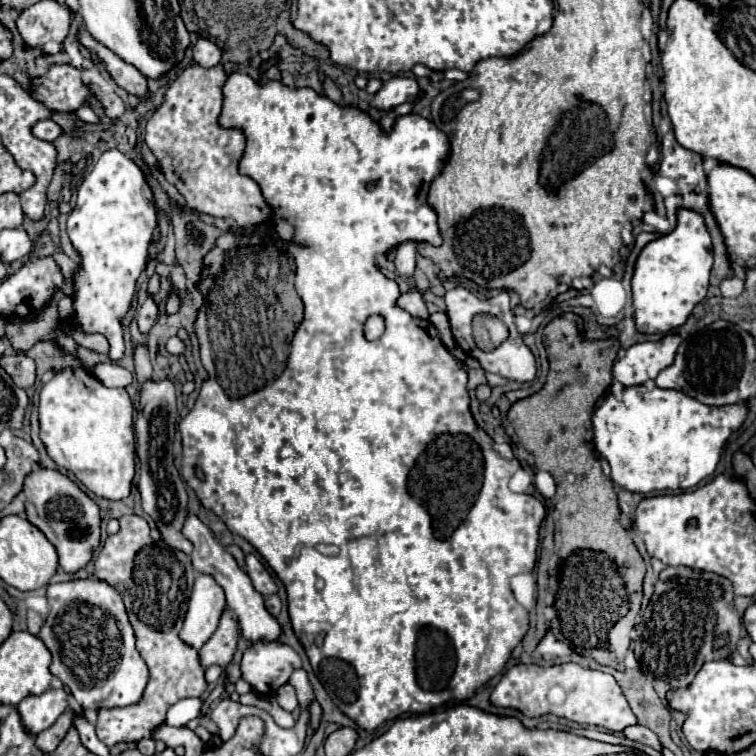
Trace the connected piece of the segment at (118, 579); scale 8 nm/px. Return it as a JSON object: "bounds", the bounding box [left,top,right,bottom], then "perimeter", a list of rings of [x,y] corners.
{"bounds":[94,515,206,747],"perimeter":[[[128,515],[120,519],[120,531],[104,541],[104,547],[94,561],[96,577],[114,585],[128,609],[130,623],[136,631],[136,649],[150,669],[150,681],[138,703],[128,707],[100,709],[96,719],[98,739],[112,747],[120,741],[140,741],[152,737],[154,729],[164,723],[166,711],[180,699],[200,697],[206,689],[204,667],[198,653],[184,645],[178,637],[182,619],[188,607],[188,599],[196,581],[192,563],[186,567],[188,557],[170,549],[164,541],[154,541],[150,537],[150,525],[144,517]]]}

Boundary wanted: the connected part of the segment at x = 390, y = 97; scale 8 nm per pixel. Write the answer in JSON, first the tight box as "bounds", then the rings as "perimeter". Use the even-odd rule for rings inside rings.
{"bounds":[370,77,418,111],"perimeter":[[[392,77],[388,83],[382,85],[382,89],[372,97],[370,105],[382,111],[390,111],[396,105],[412,103],[418,97],[418,83],[410,77]]]}

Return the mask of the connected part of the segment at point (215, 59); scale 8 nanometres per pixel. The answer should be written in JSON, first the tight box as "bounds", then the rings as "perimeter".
{"bounds":[192,39,222,69],"perimeter":[[[198,39],[192,47],[194,51],[194,61],[206,69],[218,65],[222,61],[222,51],[216,43],[212,43],[210,39]]]}

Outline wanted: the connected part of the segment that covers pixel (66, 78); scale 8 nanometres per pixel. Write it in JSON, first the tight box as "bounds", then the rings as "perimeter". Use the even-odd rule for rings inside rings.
{"bounds":[30,65,90,113],"perimeter":[[[50,65],[50,69],[30,81],[30,97],[50,111],[74,113],[90,105],[90,89],[82,81],[82,71],[72,65]]]}

